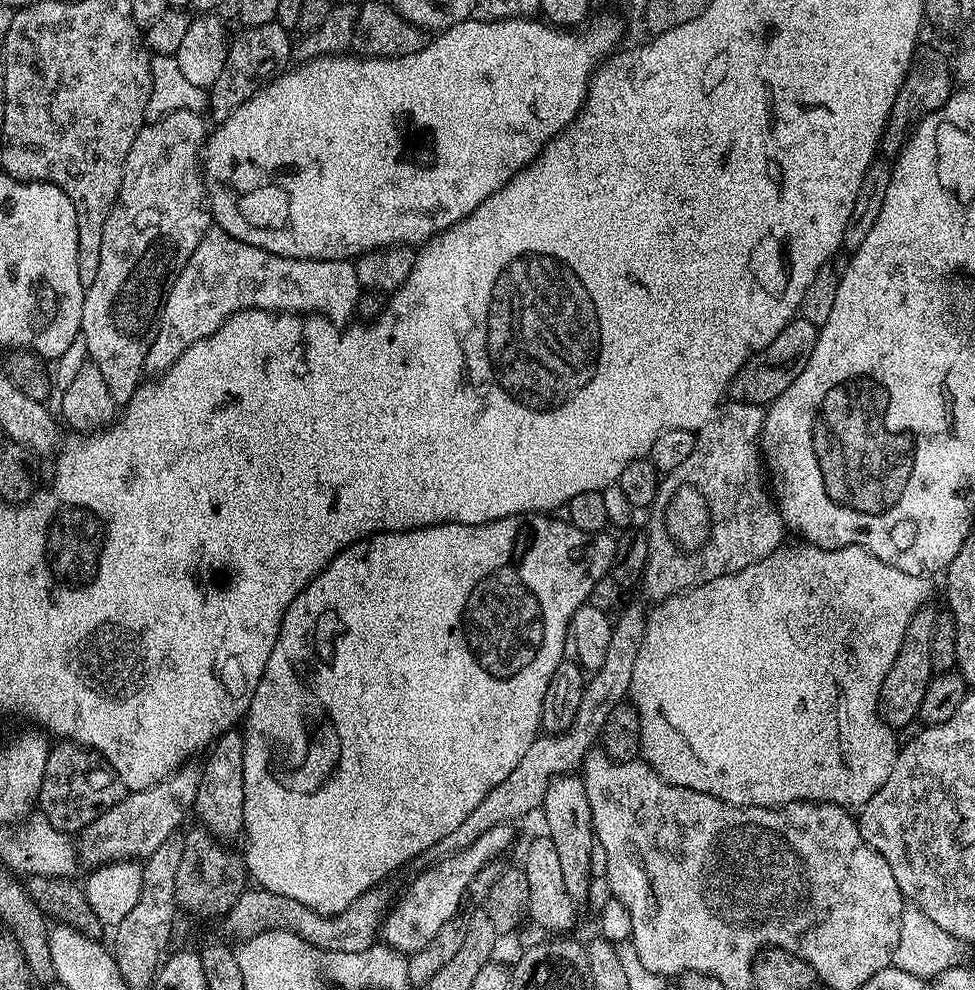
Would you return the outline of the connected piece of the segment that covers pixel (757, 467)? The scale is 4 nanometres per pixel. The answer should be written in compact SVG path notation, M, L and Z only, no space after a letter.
M737 400L721 403L716 413L705 422L696 432L694 450L678 470L667 473L659 481L656 490L656 500L652 503L648 516L648 528L646 535L648 538L648 560L644 563L644 575L642 577L642 589L652 602L664 600L667 596L675 596L677 592L682 592L690 588L697 588L706 582L710 582L719 576L734 574L738 570L746 570L754 562L766 558L775 548L781 547L785 543L786 529L784 519L780 516L780 511L776 508L773 493L770 491L769 481L766 479L765 469L762 467L762 449L760 446L760 434L764 431L765 409L759 404L743 404Z

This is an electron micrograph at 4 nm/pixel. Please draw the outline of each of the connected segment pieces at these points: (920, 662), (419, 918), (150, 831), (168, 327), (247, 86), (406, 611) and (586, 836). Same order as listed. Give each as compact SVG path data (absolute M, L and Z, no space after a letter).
M925 606L917 610L914 618L910 618L910 626L906 626L906 634L894 658L894 666L890 666L890 670L880 681L878 716L892 728L904 728L911 720L915 721L919 717L926 686L930 686L934 675L930 662L930 644L934 642L936 614L935 607Z
M512 824L494 826L494 830L486 830L480 838L470 842L466 850L445 856L443 860L433 863L432 868L420 872L408 884L404 897L389 907L382 925L382 940L389 948L395 948L401 954L411 954L422 950L442 930L450 918L461 911L460 903L465 903L468 894L468 884L474 882L474 874L482 870L492 860L500 860L503 852L512 844Z
M185 762L165 780L137 792L128 792L110 810L103 812L78 833L78 852L85 869L99 868L113 860L143 862L166 838L177 835L180 823L195 809L198 782L202 782L201 765Z
M209 227L202 242L198 242L194 254L190 254L190 262L186 262L182 274L178 274L174 286L164 297L160 322L156 325L152 345L144 359L145 373L159 374L165 372L170 366L174 366L174 362L182 358L182 354L190 345L210 338L210 334L214 334L236 312L257 308L263 312L277 314L315 314L344 326L355 317L352 315L360 304L360 295L362 295L360 279L352 260L286 258L278 254L270 254L266 250L258 250L258 246L238 242L238 238L226 234L221 228Z
M267 24L244 28L235 33L234 39L229 43L226 54L226 66L222 66L222 74L218 74L218 82L214 82L208 93L208 105L212 112L213 121L226 119L238 106L242 106L252 95L267 85L268 81L279 76L289 67L292 60L294 40L289 29L280 24Z
M525 514L523 516L507 516L501 520L495 520L489 524L435 524L429 528L415 528L409 532L377 532L374 536L367 536L366 539L352 544L330 561L323 570L318 573L313 580L302 589L298 598L290 602L286 614L282 618L282 626L278 630L278 638L274 642L274 650L270 650L270 662L266 662L266 670L262 674L262 682L258 682L258 690L254 690L254 698L248 707L248 715L242 724L244 733L244 757L242 758L242 786L244 787L244 830L242 833L242 855L244 866L248 870L248 875L253 881L257 880L259 887L266 892L282 894L286 898L294 898L294 902L302 902L302 906L310 906L323 916L337 916L350 906L350 902L357 900L363 892L369 888L374 888L385 883L391 872L399 870L403 864L411 862L415 856L423 857L434 845L442 842L450 830L458 830L462 826L462 821L466 819L466 814L502 782L522 762L522 754L530 750L530 746L536 741L538 733L541 731L540 715L542 714L542 698L546 698L546 686L550 686L550 674L560 665L560 661L566 656L566 641L570 636L570 625L572 615L579 608L588 603L590 590L600 579L609 575L610 569L617 559L616 550L617 537L608 536L607 531L587 532L578 530L567 522L549 519L544 514Z
M579 775L555 776L546 790L542 805L546 835L552 839L558 850L558 859L562 870L562 879L566 885L566 894L573 902L581 902L588 896L588 887L594 883L592 874L592 819L590 802L586 798L586 786Z

